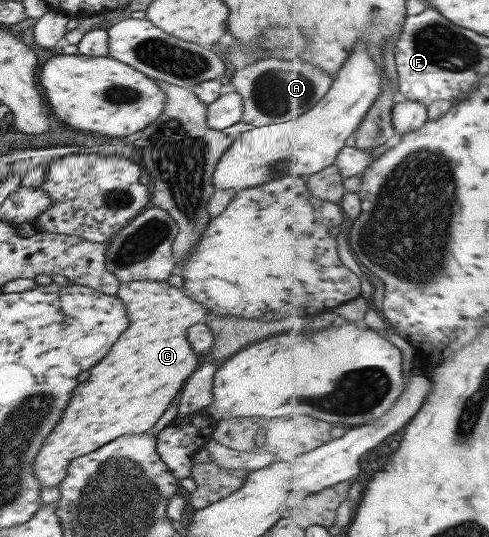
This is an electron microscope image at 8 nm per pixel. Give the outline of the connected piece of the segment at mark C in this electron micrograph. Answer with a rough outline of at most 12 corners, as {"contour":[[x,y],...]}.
{"contour":[[120,283],[127,332],[73,390],[31,472],[159,420],[199,366],[206,310],[182,288]]}

